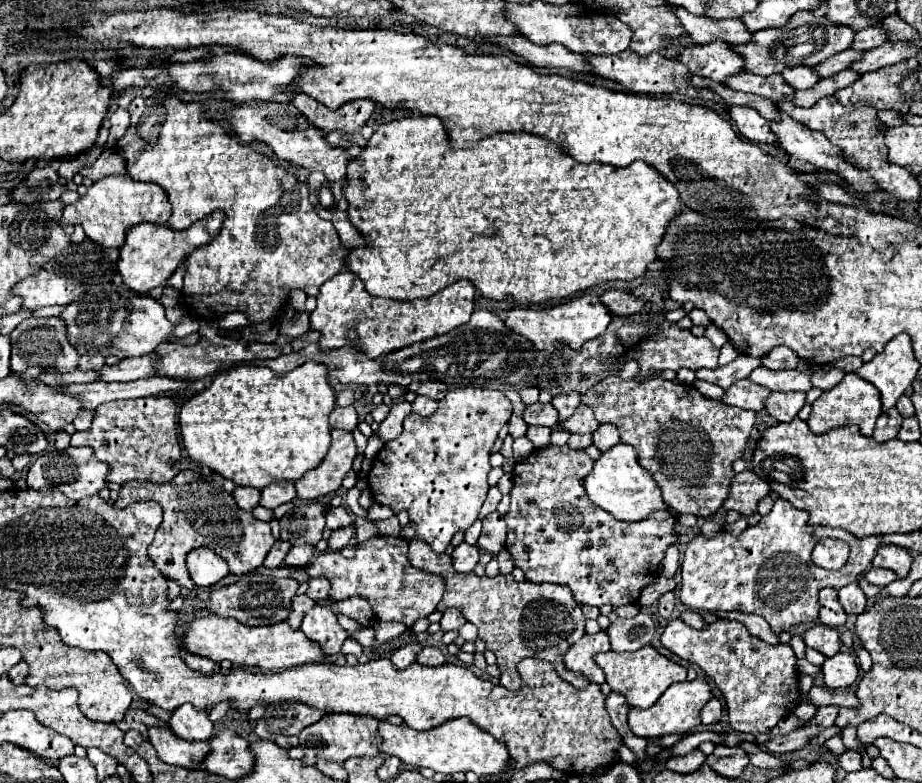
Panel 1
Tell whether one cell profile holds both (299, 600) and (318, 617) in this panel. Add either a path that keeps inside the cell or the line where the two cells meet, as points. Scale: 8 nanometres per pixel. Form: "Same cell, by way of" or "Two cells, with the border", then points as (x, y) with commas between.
Two cells, with the border (299, 630), (300, 625), (302, 624), (304, 617), (306, 616), (306, 613), (308, 613), (310, 609), (313, 609), (317, 605)

